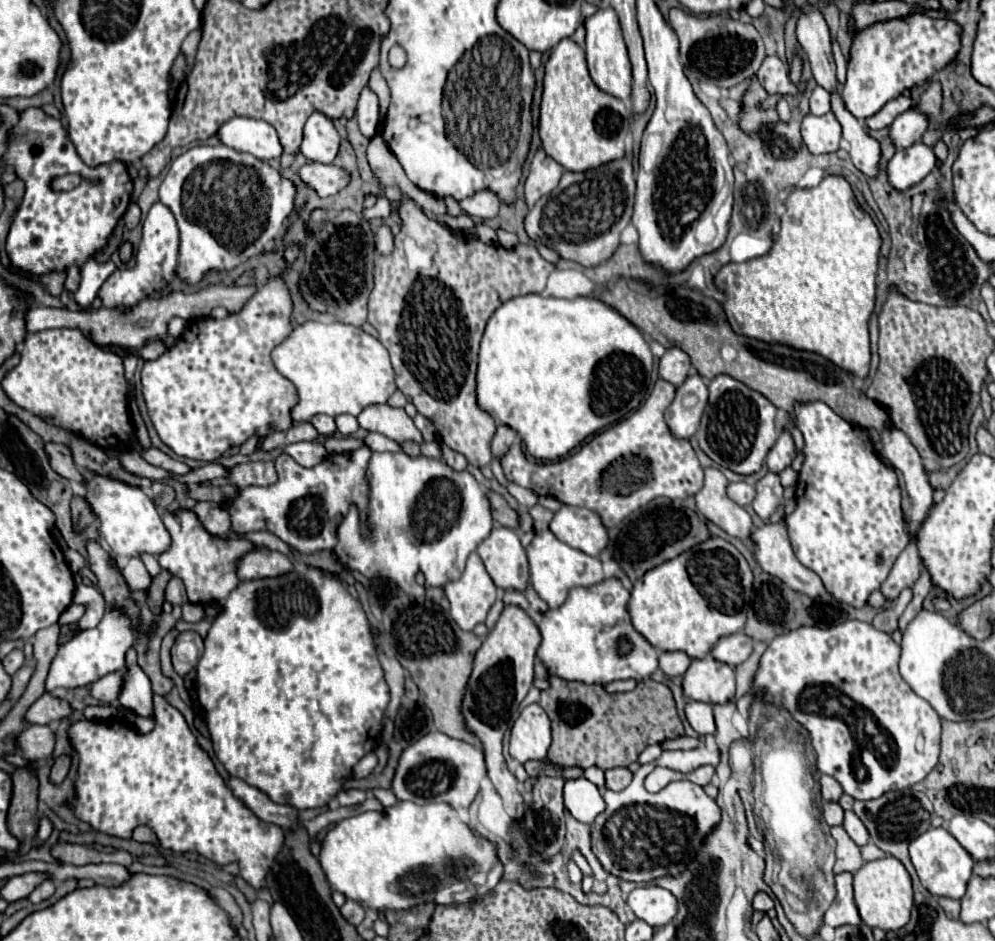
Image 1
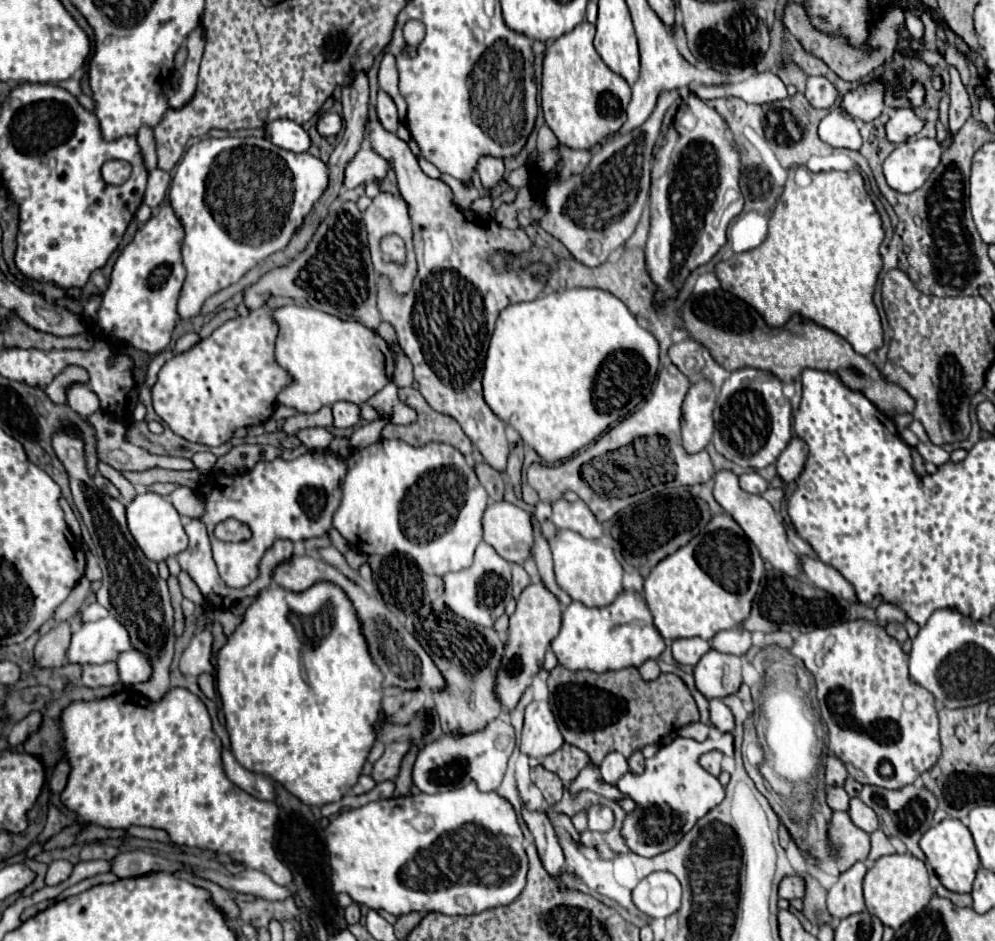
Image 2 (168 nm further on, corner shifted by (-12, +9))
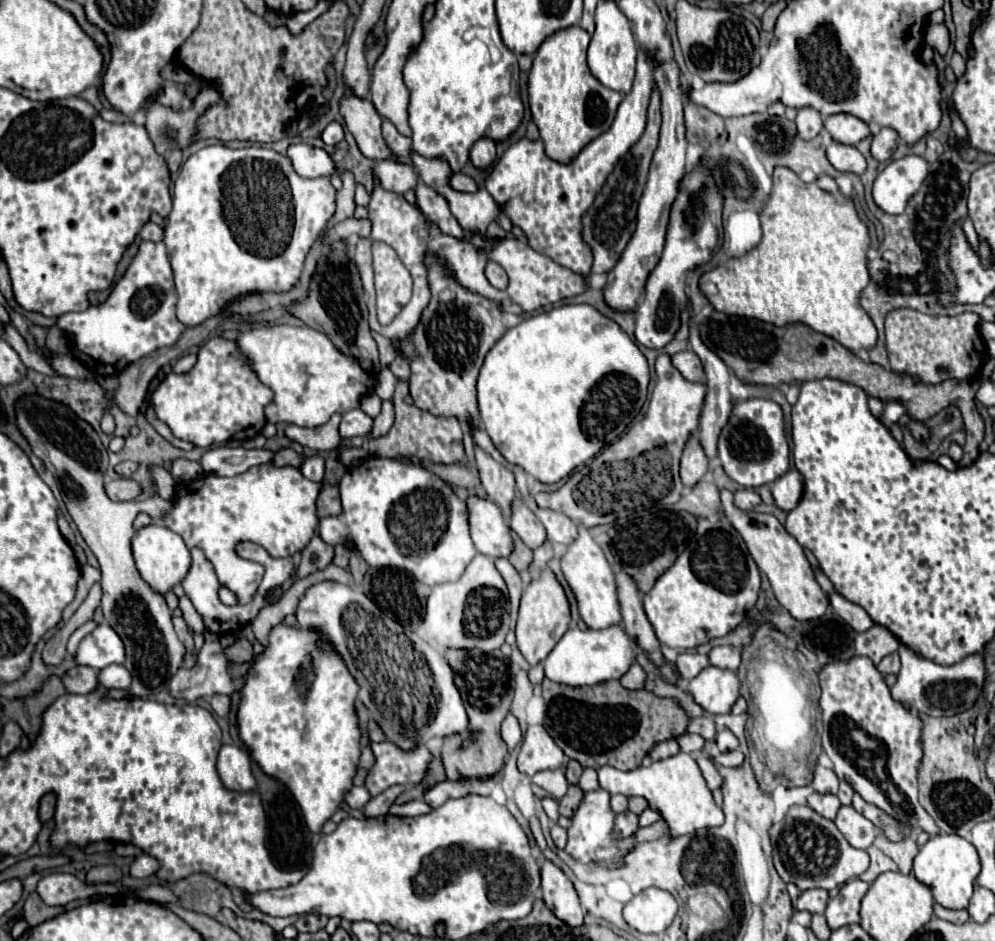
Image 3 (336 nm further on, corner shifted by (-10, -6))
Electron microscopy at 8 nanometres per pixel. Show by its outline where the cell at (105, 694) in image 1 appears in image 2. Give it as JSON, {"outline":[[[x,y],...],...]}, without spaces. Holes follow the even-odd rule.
{"outline":[[[107,662],[101,666],[87,664],[83,666],[83,684],[87,688],[99,688],[99,686],[115,686],[119,684],[119,672],[115,662]]]}

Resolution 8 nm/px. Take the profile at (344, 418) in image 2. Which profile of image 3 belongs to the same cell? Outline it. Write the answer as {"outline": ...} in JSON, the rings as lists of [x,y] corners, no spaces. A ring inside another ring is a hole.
{"outline":[[[351,409],[343,415],[343,421],[341,421],[341,427],[339,427],[339,433],[343,439],[349,439],[349,437],[367,437],[373,429],[373,419],[369,415],[365,415],[361,409]]]}

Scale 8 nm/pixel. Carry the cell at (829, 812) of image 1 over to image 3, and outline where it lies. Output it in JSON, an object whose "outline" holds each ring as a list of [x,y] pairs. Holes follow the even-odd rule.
{"outline":[[[813,791],[807,797],[807,803],[809,803],[811,809],[815,809],[819,815],[823,815],[825,819],[831,819],[831,821],[835,819],[835,815],[837,815],[837,811],[841,807],[837,795],[831,795],[831,793],[823,795],[823,793],[817,793],[817,791]]]}

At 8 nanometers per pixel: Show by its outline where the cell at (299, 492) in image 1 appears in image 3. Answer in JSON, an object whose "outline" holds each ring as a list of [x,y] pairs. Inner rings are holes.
{"outline":[[[271,463],[251,467],[239,477],[201,475],[181,483],[173,497],[173,507],[161,517],[165,527],[183,537],[189,549],[199,547],[213,563],[221,585],[237,593],[239,603],[247,603],[263,577],[263,567],[241,559],[235,547],[241,541],[261,545],[271,557],[291,557],[301,551],[317,529],[315,499],[321,485],[305,479],[295,467],[275,467]]]}

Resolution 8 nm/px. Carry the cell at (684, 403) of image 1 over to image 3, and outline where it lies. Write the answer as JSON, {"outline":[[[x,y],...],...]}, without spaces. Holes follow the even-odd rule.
{"outline":[[[695,435],[693,439],[689,439],[681,457],[681,481],[685,487],[693,487],[707,475],[707,471],[709,471],[709,459],[705,459],[699,437]]]}

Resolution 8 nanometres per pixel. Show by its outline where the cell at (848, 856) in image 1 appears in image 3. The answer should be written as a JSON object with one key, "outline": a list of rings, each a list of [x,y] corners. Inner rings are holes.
{"outline":[[[793,805],[785,813],[777,841],[775,841],[775,823],[771,825],[769,835],[773,845],[773,863],[779,877],[785,883],[795,883],[801,891],[813,887],[835,889],[847,883],[849,879],[859,877],[869,867],[867,851],[851,847],[833,821],[821,817],[807,805]]]}

